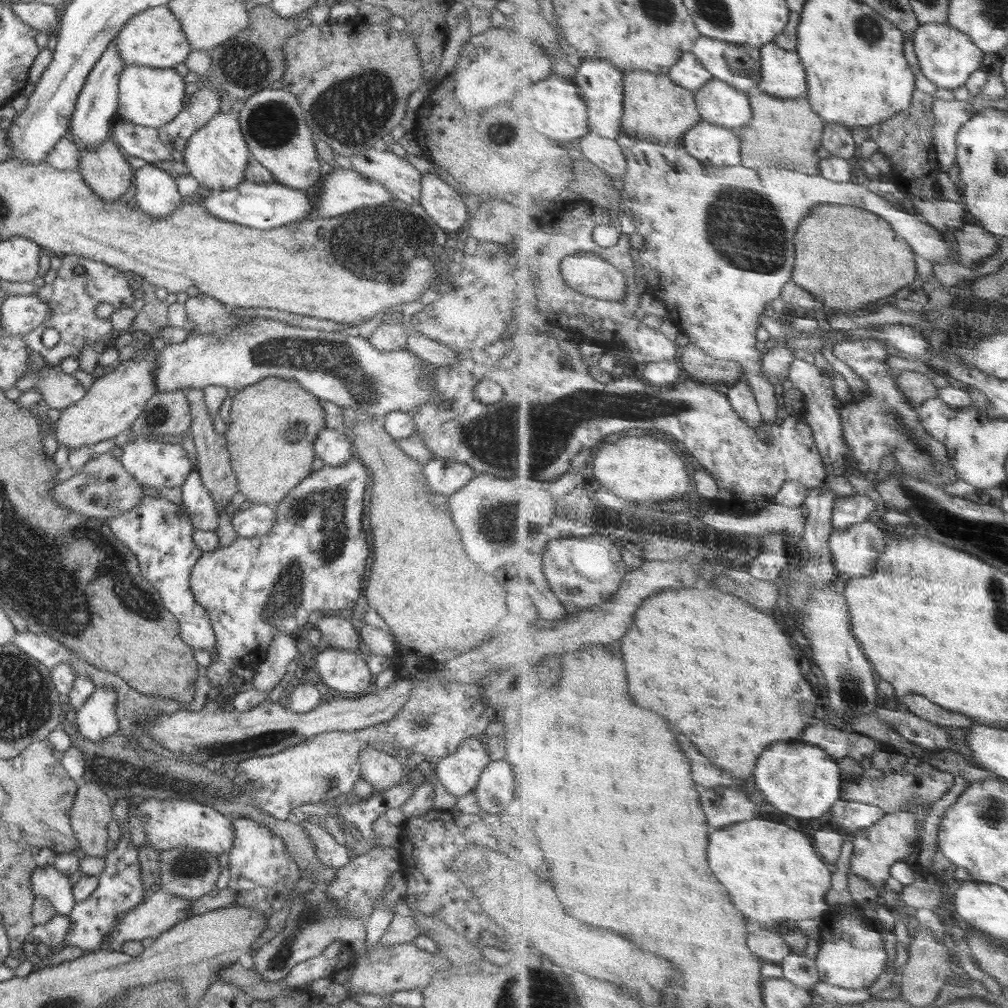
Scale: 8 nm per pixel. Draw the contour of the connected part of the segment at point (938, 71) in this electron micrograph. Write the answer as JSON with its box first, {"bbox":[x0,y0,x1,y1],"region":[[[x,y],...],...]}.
{"bbox":[914,22,987,89],"region":[[[950,22],[922,25],[915,32],[914,41],[922,71],[942,88],[953,89],[966,85],[972,74],[983,68],[986,60],[987,52],[976,44],[972,36]]]}

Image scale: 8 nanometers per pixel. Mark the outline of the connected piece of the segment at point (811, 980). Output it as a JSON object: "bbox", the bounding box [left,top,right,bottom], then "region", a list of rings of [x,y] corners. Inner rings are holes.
{"bbox":[780,952,823,991],"region":[[[793,952],[780,965],[784,970],[784,978],[806,990],[814,991],[814,988],[823,981],[820,979],[816,959],[808,958],[806,953]]]}

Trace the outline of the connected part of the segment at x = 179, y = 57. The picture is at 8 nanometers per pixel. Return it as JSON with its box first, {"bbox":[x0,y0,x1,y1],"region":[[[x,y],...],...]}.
{"bbox":[114,5,192,69],"region":[[[159,5],[137,12],[124,23],[115,36],[114,46],[124,60],[125,66],[144,66],[160,69],[174,69],[185,62],[192,49],[180,26],[179,20],[167,5]]]}

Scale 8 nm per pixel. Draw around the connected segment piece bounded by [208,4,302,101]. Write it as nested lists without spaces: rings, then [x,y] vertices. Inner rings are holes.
[[[249,5],[248,19],[250,24],[246,28],[239,32],[238,37],[225,40],[220,46],[217,46],[210,51],[212,64],[210,65],[210,78],[215,82],[221,91],[225,91],[230,98],[246,101],[247,98],[253,96],[256,92],[262,91],[267,88],[271,88],[272,84],[280,82],[282,75],[284,75],[284,43],[286,39],[294,36],[296,33],[300,34],[300,24],[298,24],[297,16],[290,16],[284,18],[274,12],[274,9],[270,5]]]

